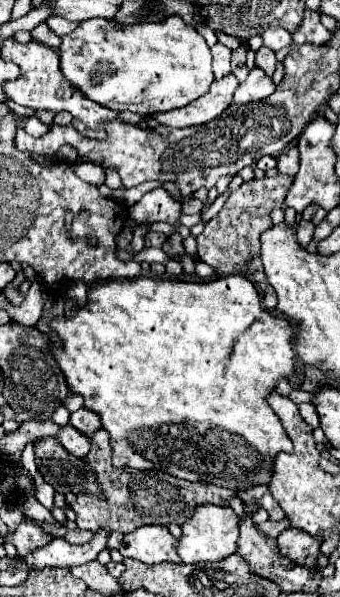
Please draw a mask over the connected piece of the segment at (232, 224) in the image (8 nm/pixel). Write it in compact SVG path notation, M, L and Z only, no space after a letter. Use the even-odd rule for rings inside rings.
M285 175L245 181L239 189L235 189L229 195L221 213L215 219L211 219L205 225L203 233L197 237L197 259L211 265L217 275L237 273L247 277L261 291L261 301L269 311L275 309L275 291L263 275L263 265L259 257L259 237L263 231L271 229L269 213L275 207L283 205L283 195L287 193L287 187L291 187L291 183L293 179Z

